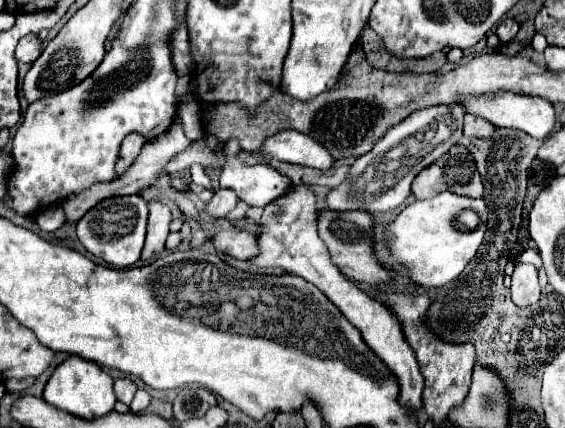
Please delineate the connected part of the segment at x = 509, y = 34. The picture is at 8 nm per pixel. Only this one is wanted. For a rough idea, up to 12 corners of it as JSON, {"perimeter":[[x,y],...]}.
{"perimeter":[[507,17],[497,27],[497,37],[501,43],[517,35],[519,23]]}

